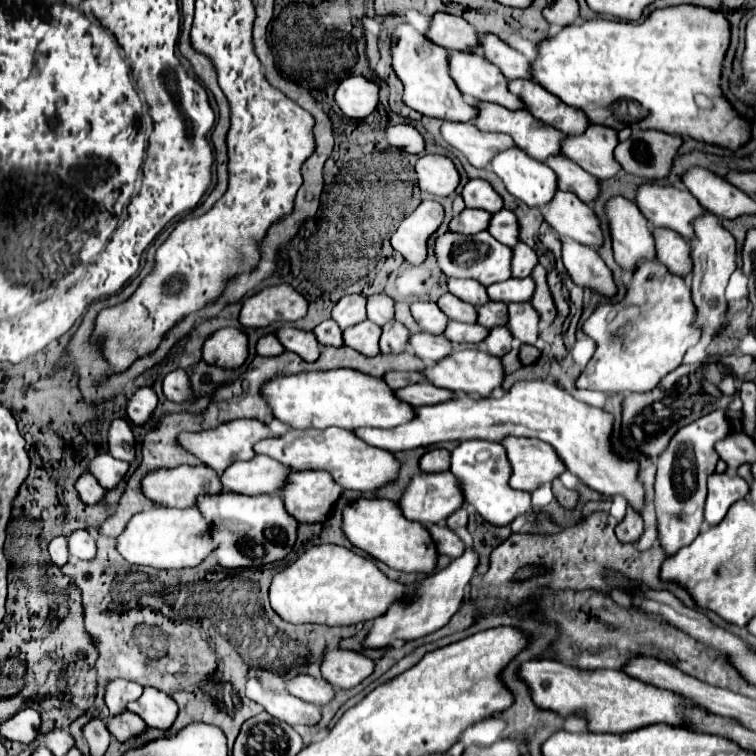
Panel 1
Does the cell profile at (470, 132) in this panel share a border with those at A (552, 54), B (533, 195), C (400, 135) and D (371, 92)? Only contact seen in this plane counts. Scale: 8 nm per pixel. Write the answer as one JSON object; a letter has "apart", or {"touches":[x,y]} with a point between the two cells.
{"A":"apart","B":{"touches":[497,154]},"C":"apart","D":"apart"}

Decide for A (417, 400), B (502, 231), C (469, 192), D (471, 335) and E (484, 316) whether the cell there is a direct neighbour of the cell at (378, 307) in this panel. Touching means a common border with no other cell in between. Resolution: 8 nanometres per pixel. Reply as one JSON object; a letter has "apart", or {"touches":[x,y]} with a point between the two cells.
{"A":"apart","B":"apart","C":"apart","D":"apart","E":"apart"}

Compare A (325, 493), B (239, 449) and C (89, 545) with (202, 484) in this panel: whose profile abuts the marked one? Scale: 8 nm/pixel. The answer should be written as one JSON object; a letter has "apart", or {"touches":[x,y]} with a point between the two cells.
{"A":"apart","B":{"touches":[209,467]},"C":"apart"}

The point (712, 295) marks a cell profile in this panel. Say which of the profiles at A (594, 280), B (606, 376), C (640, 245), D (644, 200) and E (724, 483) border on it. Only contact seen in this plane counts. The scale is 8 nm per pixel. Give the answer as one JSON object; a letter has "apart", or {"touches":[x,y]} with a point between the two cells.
{"A":"apart","B":{"touches":[694,304]},"C":"apart","D":{"touches":[691,226]},"E":"apart"}

